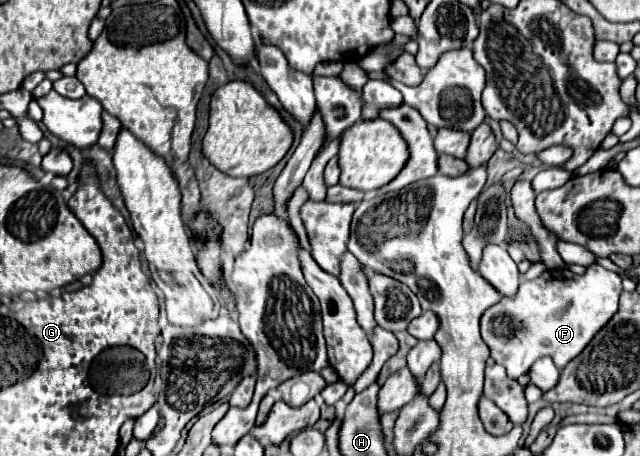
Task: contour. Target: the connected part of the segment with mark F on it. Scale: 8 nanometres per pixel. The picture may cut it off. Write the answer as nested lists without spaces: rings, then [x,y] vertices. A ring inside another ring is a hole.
[[[589,265],[583,275],[573,275],[567,269],[547,269],[535,281],[523,281],[515,299],[503,297],[497,305],[487,309],[481,317],[481,337],[491,349],[491,357],[507,369],[507,375],[519,379],[523,373],[531,369],[531,365],[541,357],[551,357],[557,369],[561,371],[571,359],[575,359],[587,343],[597,335],[603,325],[609,323],[613,313],[619,309],[619,295],[621,295],[621,279],[617,273],[603,269],[601,265]]]

